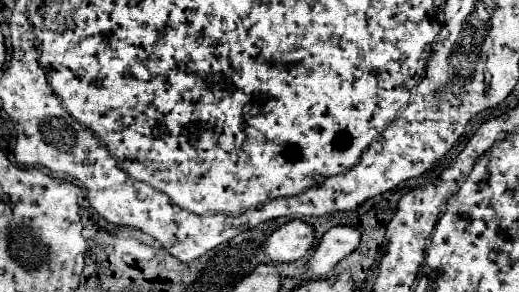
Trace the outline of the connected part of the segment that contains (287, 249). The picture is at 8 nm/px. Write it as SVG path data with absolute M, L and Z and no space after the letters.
M293 219L275 229L265 241L265 253L271 261L297 261L309 253L315 241L313 225Z

